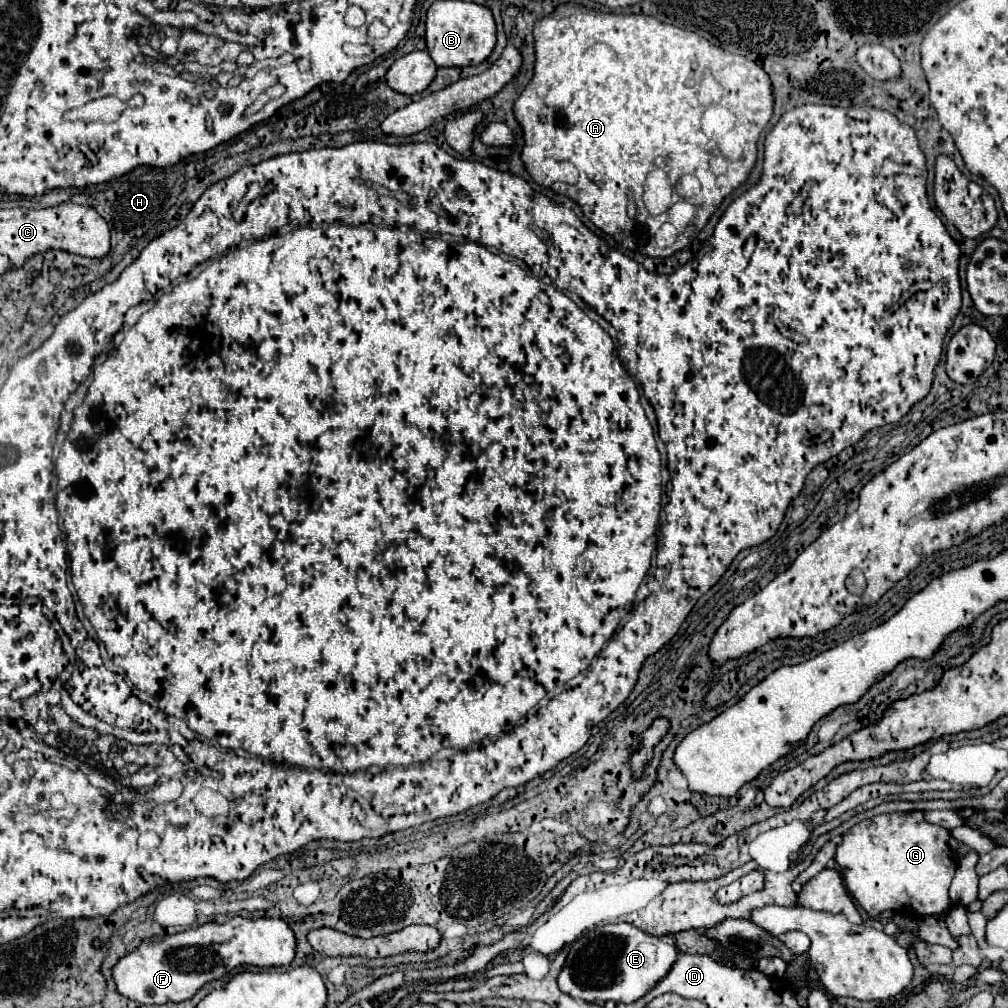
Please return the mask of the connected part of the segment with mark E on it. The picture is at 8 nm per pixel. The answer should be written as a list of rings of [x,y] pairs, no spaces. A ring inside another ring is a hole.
[[[604,924],[584,932],[570,948],[566,964],[558,974],[558,988],[586,1002],[636,1002],[642,998],[676,960],[678,950],[674,938],[658,938],[644,934],[632,924]]]

